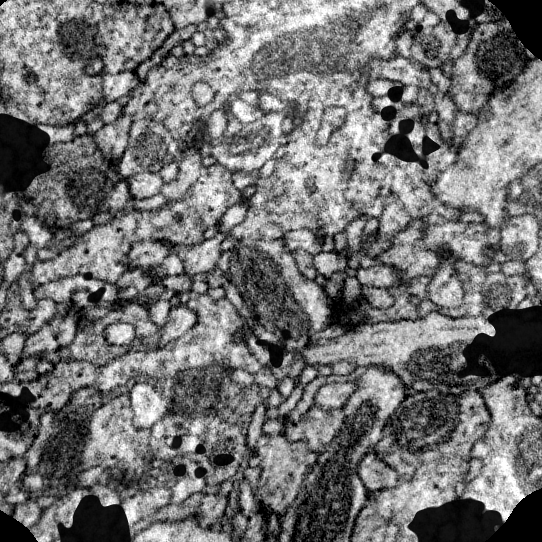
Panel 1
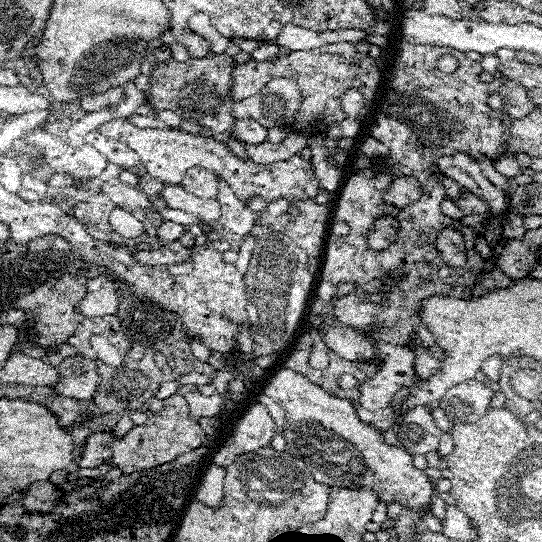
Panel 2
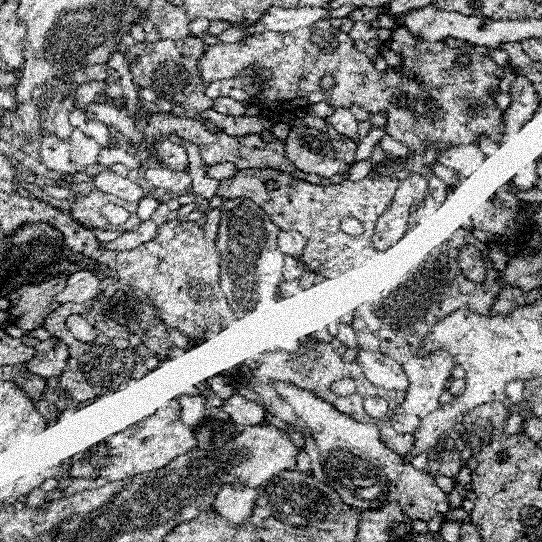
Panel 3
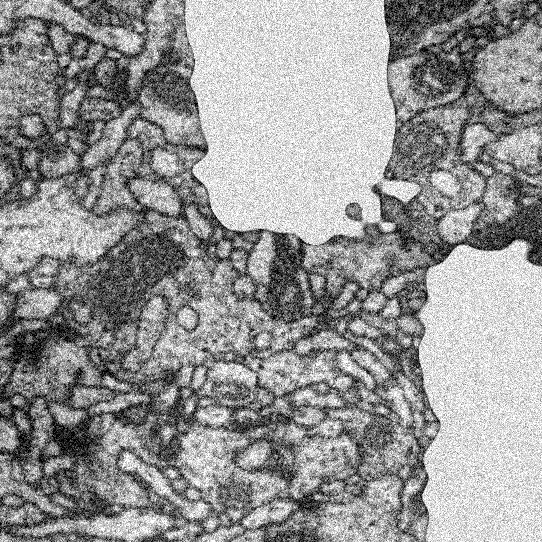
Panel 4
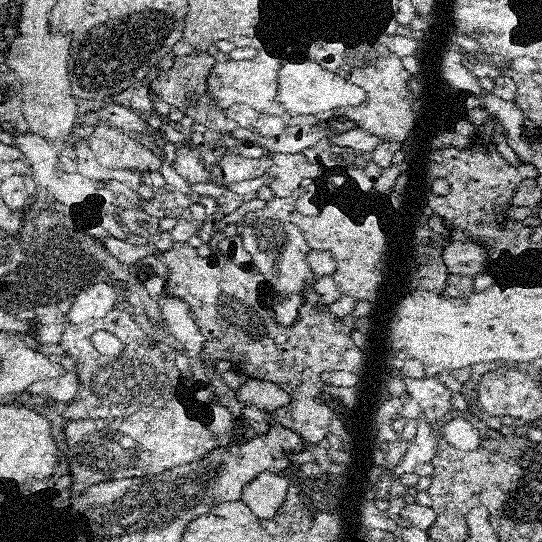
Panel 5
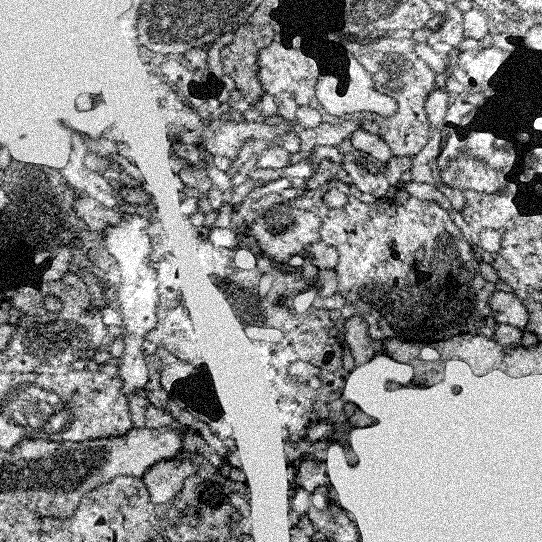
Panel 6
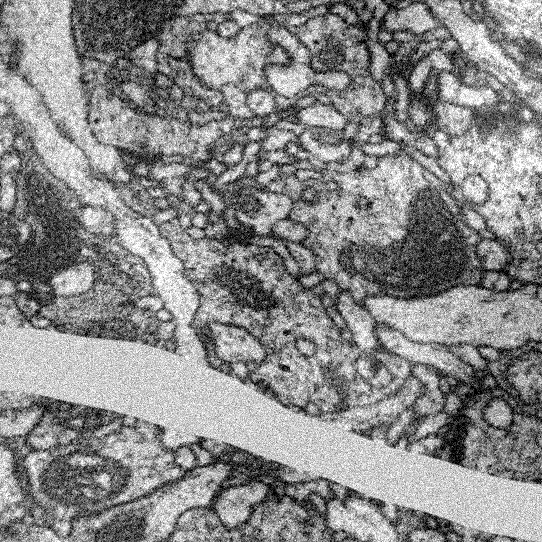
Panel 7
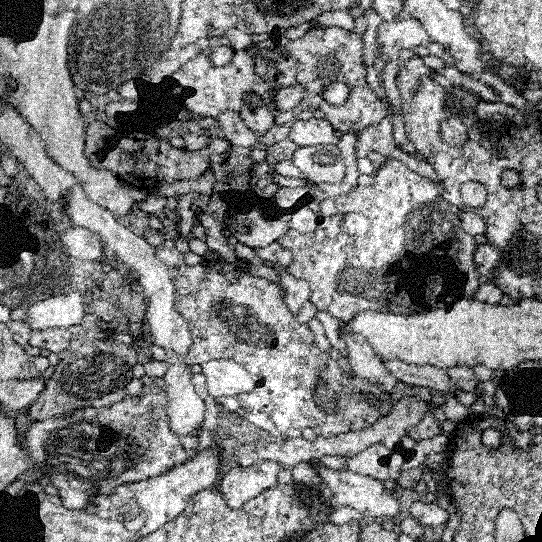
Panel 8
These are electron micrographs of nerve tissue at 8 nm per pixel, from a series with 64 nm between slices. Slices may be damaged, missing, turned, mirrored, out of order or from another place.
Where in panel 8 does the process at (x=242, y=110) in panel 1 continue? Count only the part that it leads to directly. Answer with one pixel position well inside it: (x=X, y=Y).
(x=316, y=132)

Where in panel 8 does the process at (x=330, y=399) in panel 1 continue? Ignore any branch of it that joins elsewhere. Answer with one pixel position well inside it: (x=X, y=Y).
(x=225, y=379)

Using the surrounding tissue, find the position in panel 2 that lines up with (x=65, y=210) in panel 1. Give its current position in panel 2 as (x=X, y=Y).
(x=167, y=97)

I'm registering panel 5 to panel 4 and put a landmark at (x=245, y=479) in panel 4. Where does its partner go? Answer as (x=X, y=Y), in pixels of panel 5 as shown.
(x=347, y=71)

